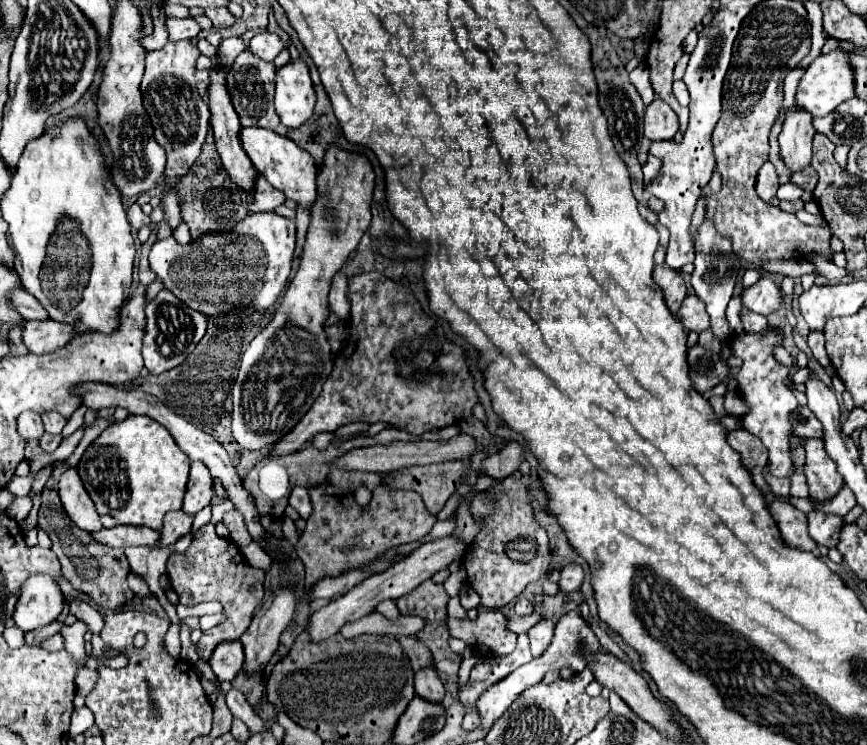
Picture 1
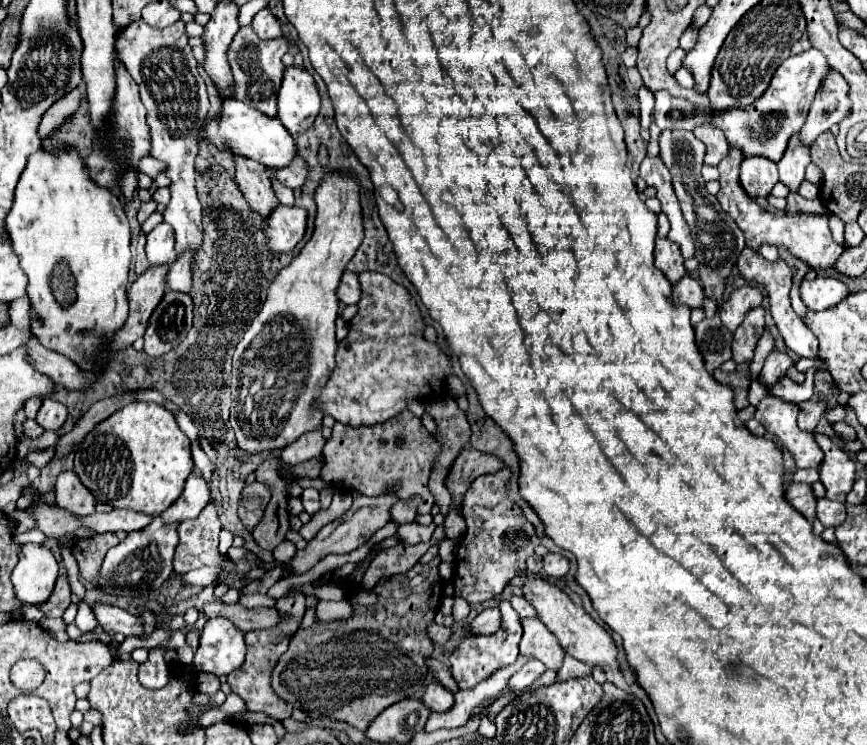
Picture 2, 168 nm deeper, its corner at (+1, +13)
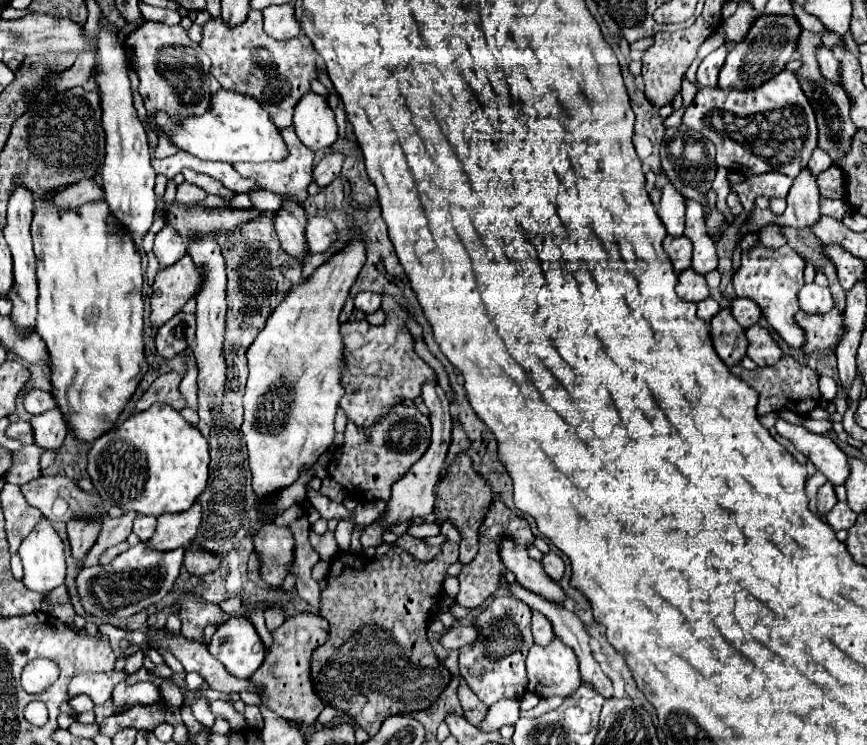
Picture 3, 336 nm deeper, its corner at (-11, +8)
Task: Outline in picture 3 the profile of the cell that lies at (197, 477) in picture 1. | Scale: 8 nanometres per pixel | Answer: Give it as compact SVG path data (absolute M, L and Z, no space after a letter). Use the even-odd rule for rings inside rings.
M198 503L184 513L160 515L156 533L146 545L156 551L172 551L178 547L186 549L196 537L198 525L200 525L200 505Z

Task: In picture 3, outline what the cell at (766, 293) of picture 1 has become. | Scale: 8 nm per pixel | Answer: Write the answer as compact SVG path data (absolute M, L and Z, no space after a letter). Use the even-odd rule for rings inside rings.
M734 299L730 309L732 309L732 315L738 321L738 325L742 325L744 329L756 325L758 319L762 317L760 307L754 301L750 301L750 299Z

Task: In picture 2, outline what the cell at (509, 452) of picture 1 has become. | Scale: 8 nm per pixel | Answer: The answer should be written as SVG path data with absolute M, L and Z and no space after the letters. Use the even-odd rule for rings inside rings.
M464 448L460 456L454 460L450 476L448 476L448 490L456 496L456 504L462 504L464 492L470 488L470 484L488 472L498 472L504 468L504 462L500 458L492 458L492 454L480 454L478 450Z

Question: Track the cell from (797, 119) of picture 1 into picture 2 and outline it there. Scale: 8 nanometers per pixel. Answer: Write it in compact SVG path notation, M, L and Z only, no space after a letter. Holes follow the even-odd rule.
M794 134L786 146L782 160L778 162L780 182L784 182L792 192L796 192L800 182L804 180L808 164L810 164L810 148L800 140L798 134Z

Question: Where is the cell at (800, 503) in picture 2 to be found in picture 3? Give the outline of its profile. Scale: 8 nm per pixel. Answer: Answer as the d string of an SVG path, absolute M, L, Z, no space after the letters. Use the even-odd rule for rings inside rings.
M828 481L818 489L818 511L820 511L820 515L826 515L836 503L838 503L838 499L834 493L834 485Z

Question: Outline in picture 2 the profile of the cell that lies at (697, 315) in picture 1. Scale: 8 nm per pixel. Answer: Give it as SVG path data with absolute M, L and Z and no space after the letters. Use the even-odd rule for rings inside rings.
M690 274L680 278L680 282L674 286L674 292L672 292L672 302L676 306L684 304L688 308L700 308L704 304L704 298L706 296L704 296L700 282L696 278L692 278Z

